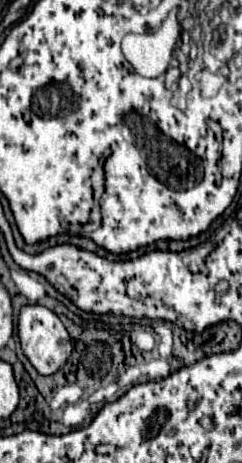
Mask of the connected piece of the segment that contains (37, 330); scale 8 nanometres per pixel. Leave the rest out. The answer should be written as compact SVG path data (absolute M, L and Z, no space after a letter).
M24 306L24 312L20 314L20 324L18 326L20 326L20 338L24 334L22 352L26 354L30 364L42 376L56 374L72 354L72 342L70 342L70 336L66 332L64 324L60 322L60 318L52 310L44 308L44 306Z

